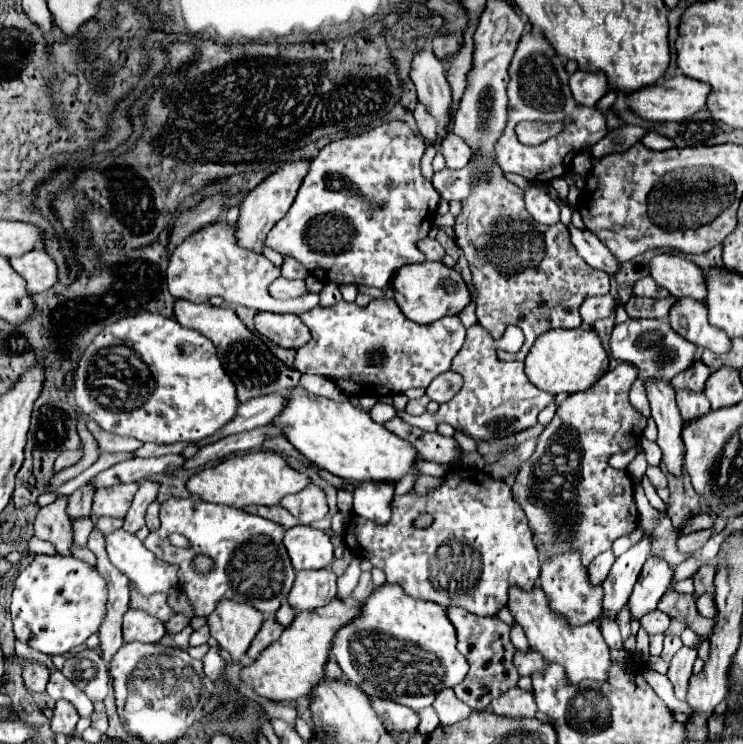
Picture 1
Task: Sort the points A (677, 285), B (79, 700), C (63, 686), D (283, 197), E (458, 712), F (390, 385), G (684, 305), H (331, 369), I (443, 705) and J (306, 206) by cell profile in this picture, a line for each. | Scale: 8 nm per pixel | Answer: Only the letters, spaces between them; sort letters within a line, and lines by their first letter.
A
B C
D
E I
F H
G
J

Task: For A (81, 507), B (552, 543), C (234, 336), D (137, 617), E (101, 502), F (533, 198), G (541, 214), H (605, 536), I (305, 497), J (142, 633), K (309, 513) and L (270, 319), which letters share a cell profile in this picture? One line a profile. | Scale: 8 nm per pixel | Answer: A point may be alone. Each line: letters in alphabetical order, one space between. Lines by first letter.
A
B H
C
D J
E
F G
I K
L

